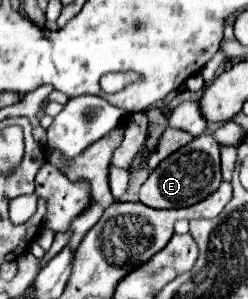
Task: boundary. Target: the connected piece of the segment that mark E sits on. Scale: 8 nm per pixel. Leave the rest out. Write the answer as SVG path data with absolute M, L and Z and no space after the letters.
M198 135L188 145L168 155L150 173L150 177L140 187L140 201L154 209L188 207L208 197L212 191L218 189L218 185L220 185L220 145L212 135Z

